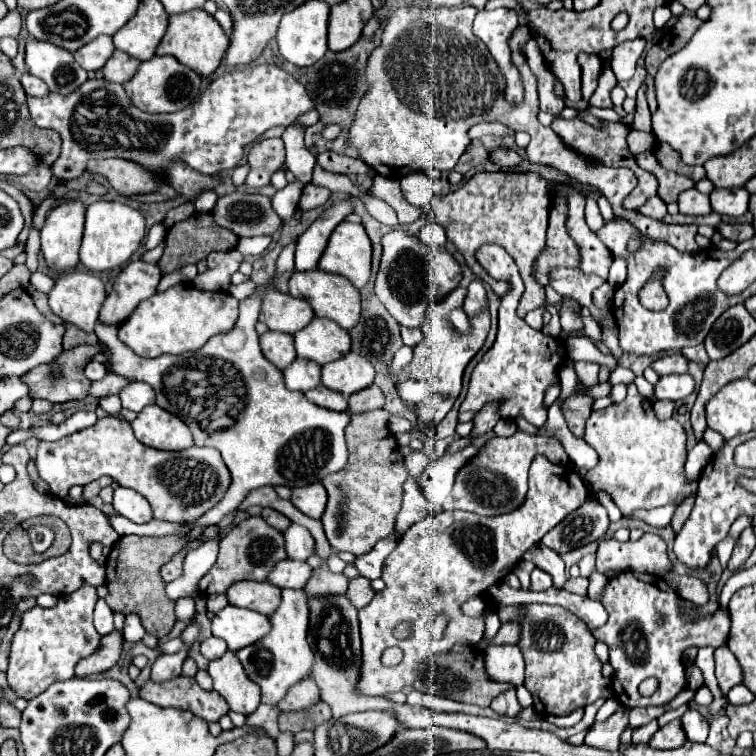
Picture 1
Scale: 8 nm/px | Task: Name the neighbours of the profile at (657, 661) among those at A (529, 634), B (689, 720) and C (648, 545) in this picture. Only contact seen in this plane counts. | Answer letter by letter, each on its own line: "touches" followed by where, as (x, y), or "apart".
A: touches (611, 687)
B: apart
C: touches (643, 572)

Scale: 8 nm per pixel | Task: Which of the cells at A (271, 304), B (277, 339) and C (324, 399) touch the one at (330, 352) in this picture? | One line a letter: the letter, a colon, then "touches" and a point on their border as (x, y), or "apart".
A: touches (304, 327)
B: touches (294, 346)
C: apart

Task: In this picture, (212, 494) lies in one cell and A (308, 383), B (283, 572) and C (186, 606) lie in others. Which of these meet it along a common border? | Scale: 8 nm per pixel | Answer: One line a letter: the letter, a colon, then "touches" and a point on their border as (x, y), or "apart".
A: apart
B: apart
C: apart

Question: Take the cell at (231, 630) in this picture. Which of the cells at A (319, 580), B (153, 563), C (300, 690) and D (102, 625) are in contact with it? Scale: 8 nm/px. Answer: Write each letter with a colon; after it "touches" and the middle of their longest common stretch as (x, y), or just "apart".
A: apart
B: apart
C: apart
D: apart

